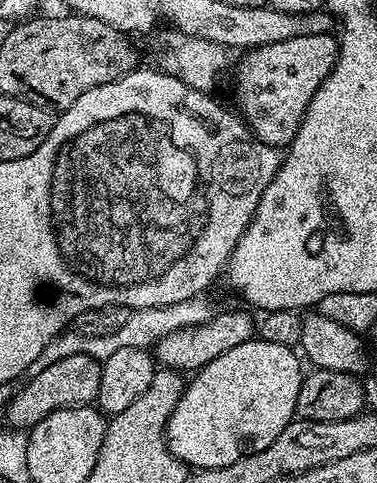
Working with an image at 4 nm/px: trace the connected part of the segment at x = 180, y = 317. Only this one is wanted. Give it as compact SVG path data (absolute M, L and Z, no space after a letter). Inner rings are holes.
M203 295L196 296L194 299L175 302L173 306L123 307L123 315L127 315L127 319L123 319L123 323L119 323L119 327L115 328L114 331L104 333L98 337L86 336L77 330L68 329L49 341L48 345L45 345L40 356L30 366L29 373L35 375L59 360L75 354L87 354L102 361L112 356L113 353L117 353L119 349L141 348L146 350L152 348L160 339L181 330L181 328L201 325L203 322L209 322L209 320L215 318L222 311L222 304L219 305L207 298Z

